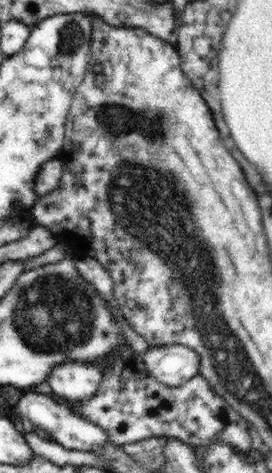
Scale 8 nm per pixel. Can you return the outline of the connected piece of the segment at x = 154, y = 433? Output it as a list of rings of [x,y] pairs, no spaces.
[[[137,354],[112,357],[102,365],[102,368],[102,382],[98,392],[88,400],[71,402],[71,406],[74,406],[71,411],[81,414],[83,420],[88,420],[100,426],[104,432],[108,432],[112,445],[124,446],[152,437],[172,437],[193,450],[196,447],[210,445],[213,439],[226,443],[240,455],[248,455],[254,449],[248,422],[210,386],[202,375],[198,374],[186,380],[184,384],[169,387],[158,382],[148,372],[141,356]]]

